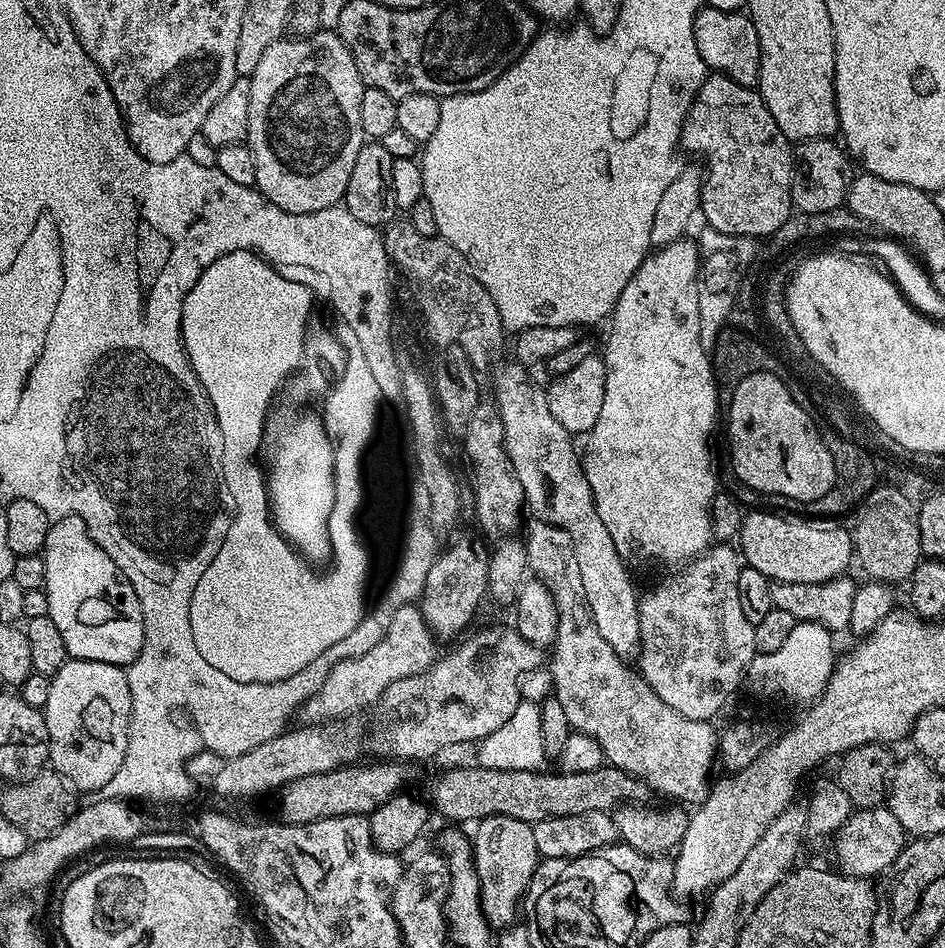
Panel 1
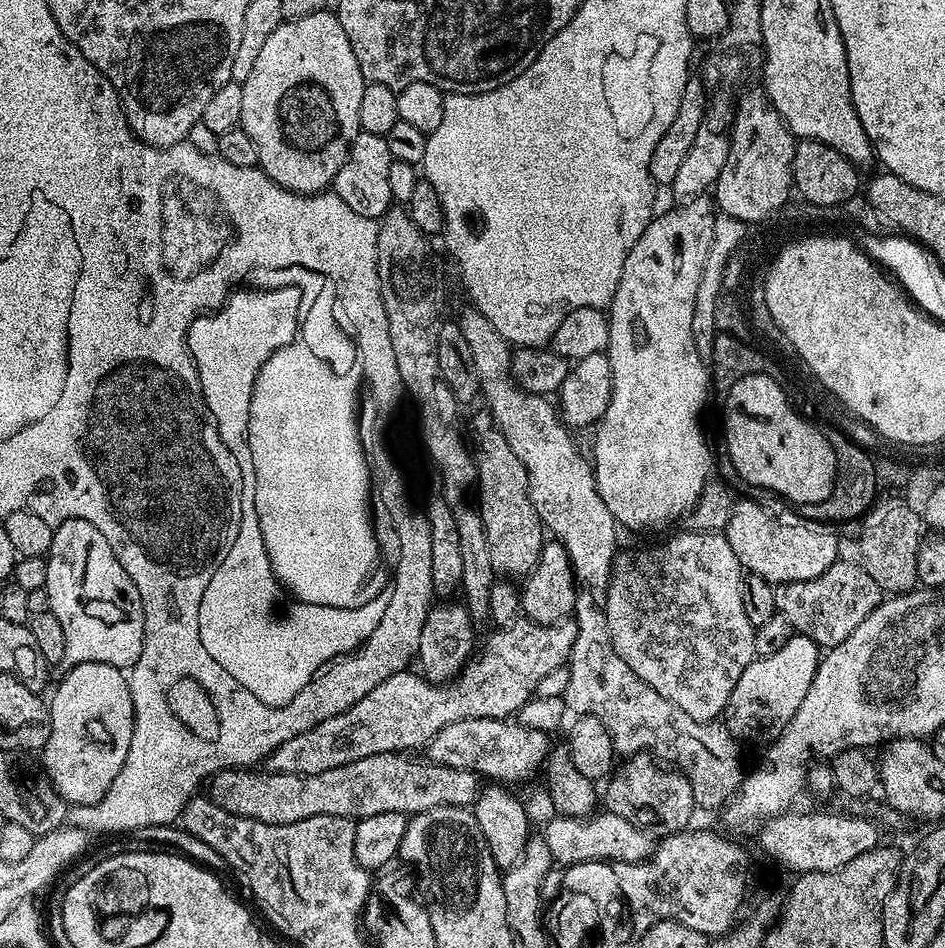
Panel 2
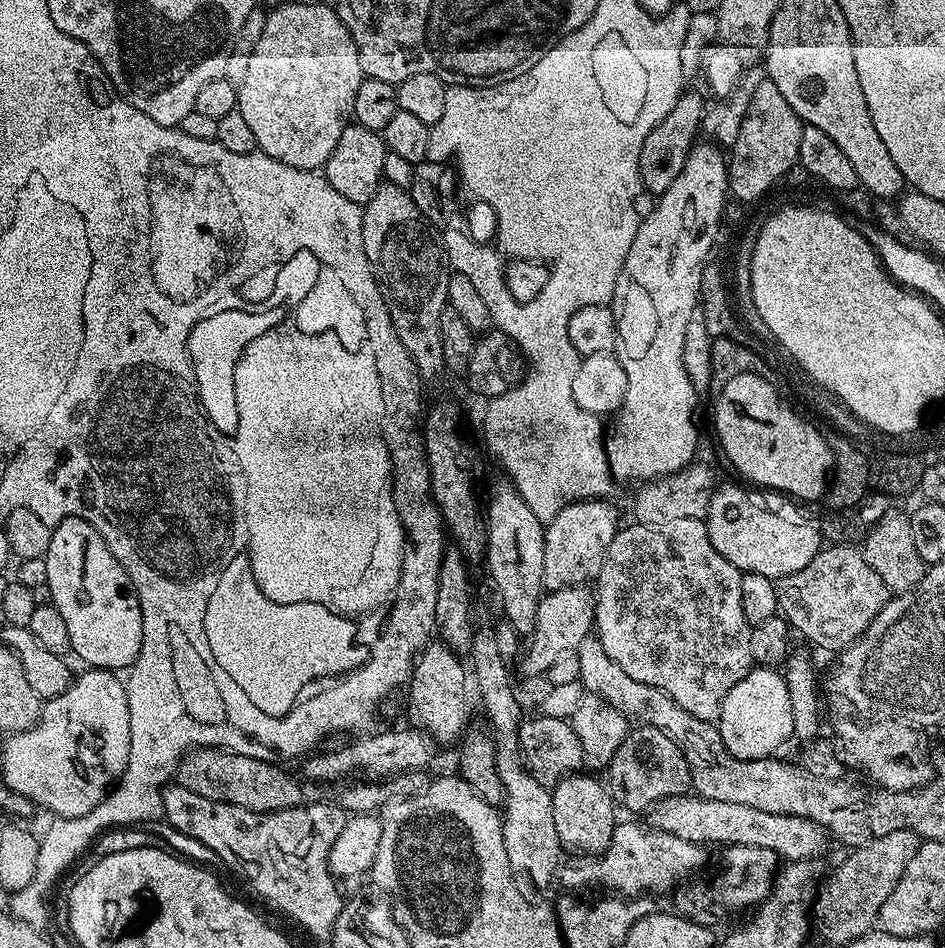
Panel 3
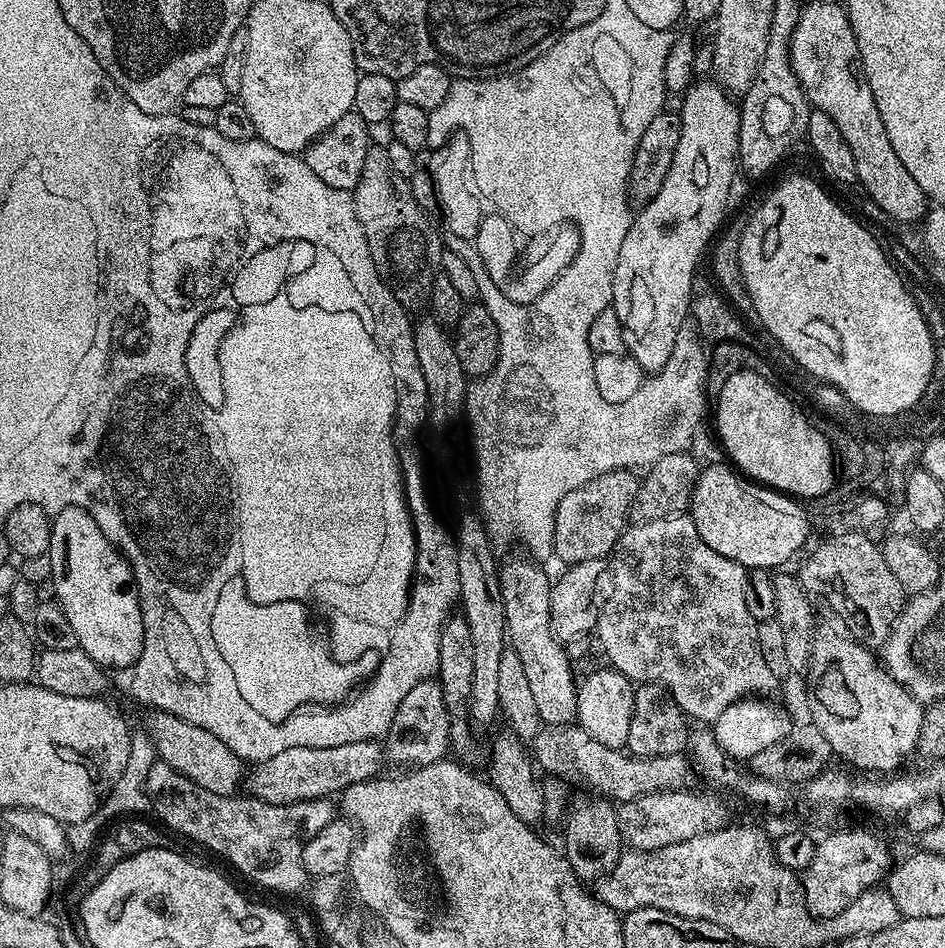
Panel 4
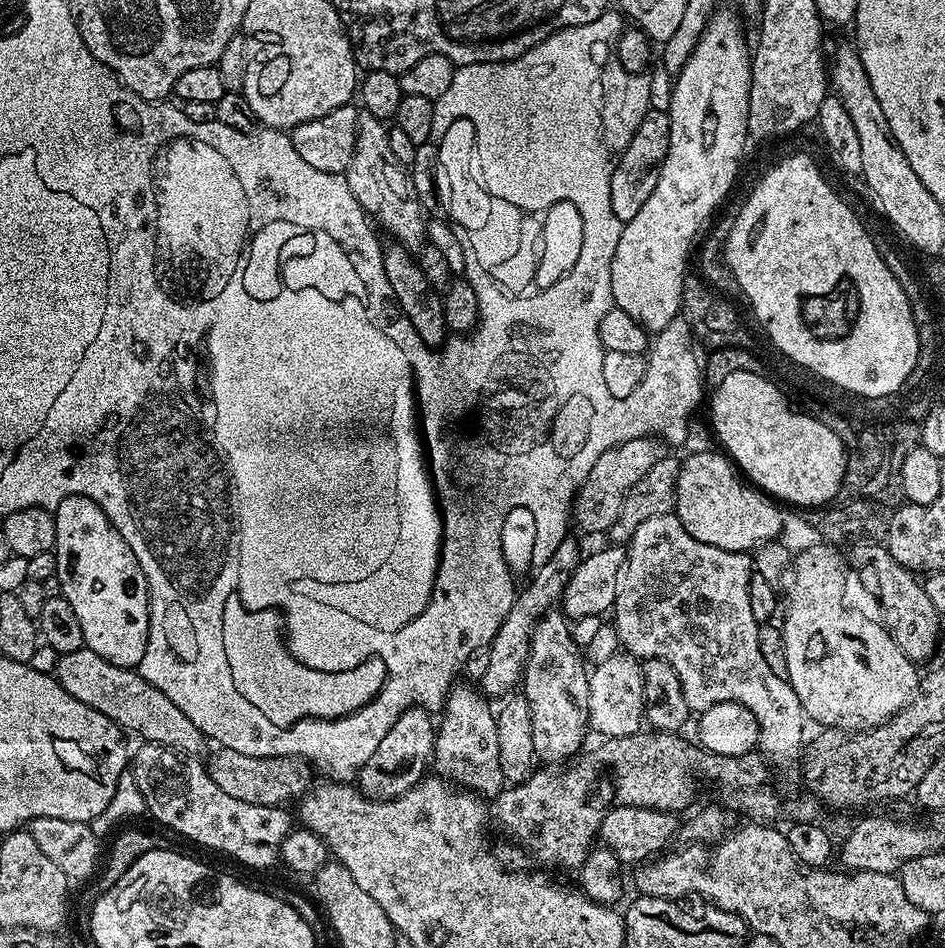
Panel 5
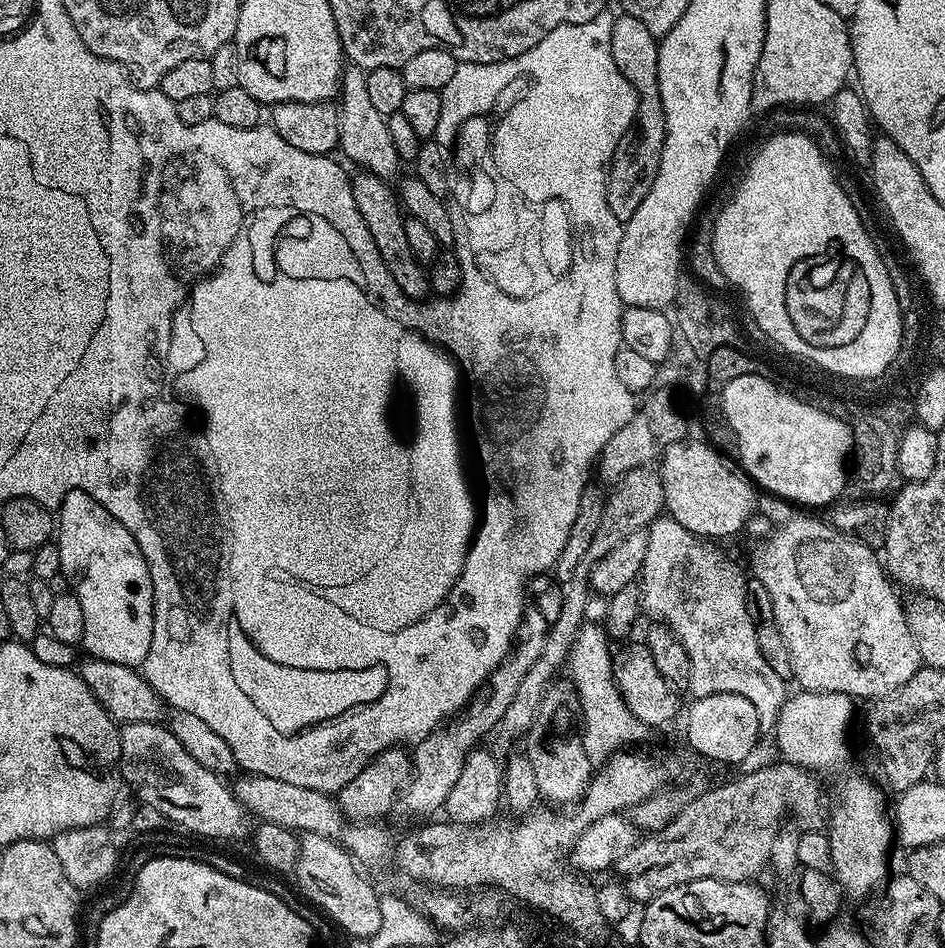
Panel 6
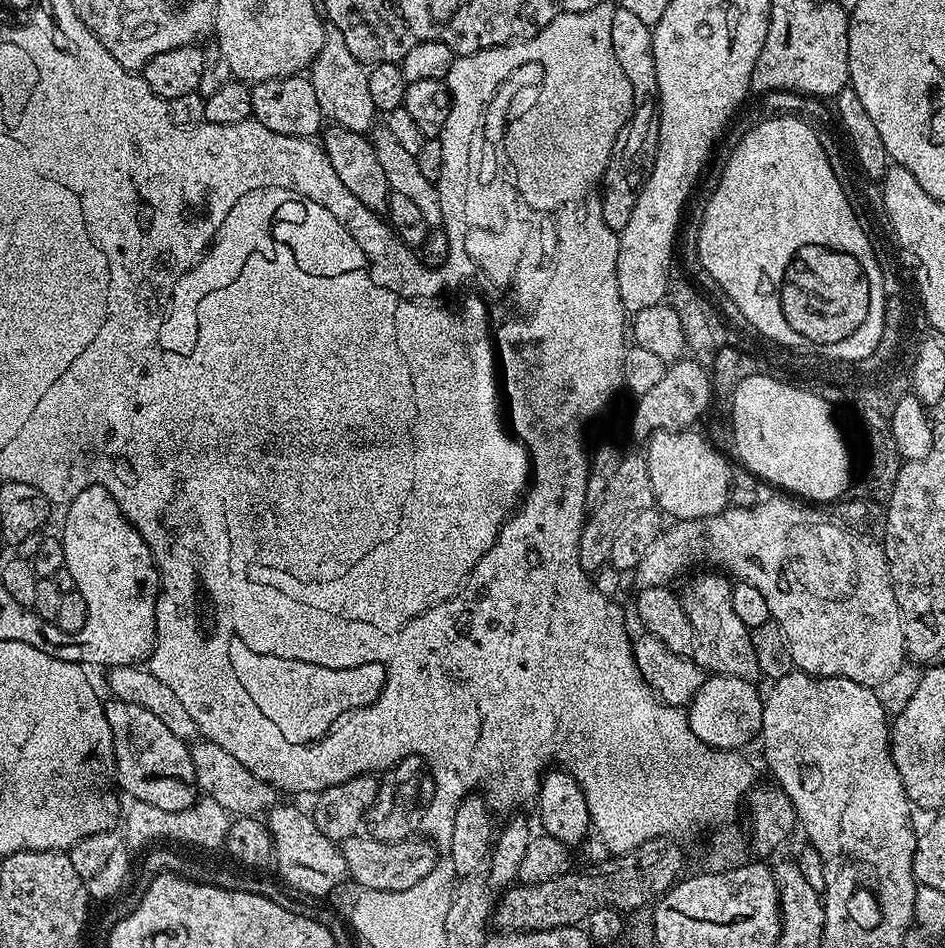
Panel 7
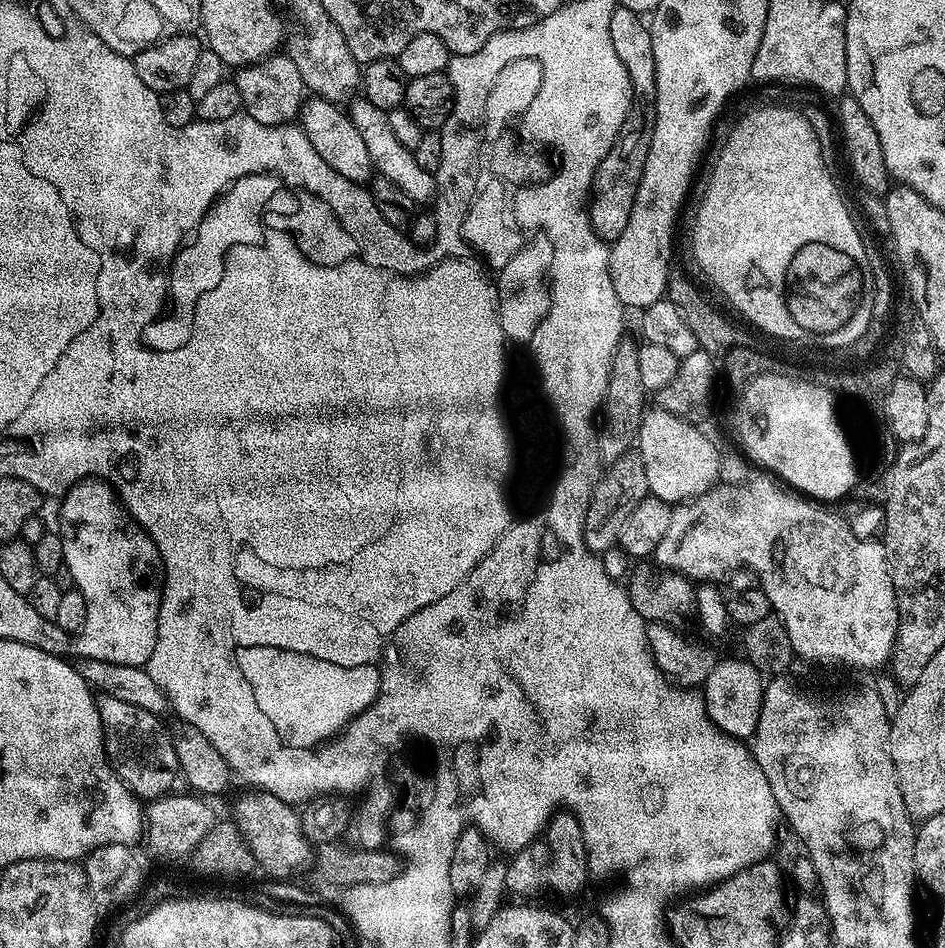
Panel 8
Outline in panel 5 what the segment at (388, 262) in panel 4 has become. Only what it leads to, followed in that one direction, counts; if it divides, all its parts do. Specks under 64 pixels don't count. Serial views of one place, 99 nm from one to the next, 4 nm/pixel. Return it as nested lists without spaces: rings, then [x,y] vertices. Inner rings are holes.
[[[361,111],[356,126],[354,156],[344,173],[348,186],[366,214],[392,236],[397,243],[409,250],[418,250],[426,240],[426,216],[423,205],[412,189],[409,171],[398,162],[394,150],[390,150],[389,125]]]

